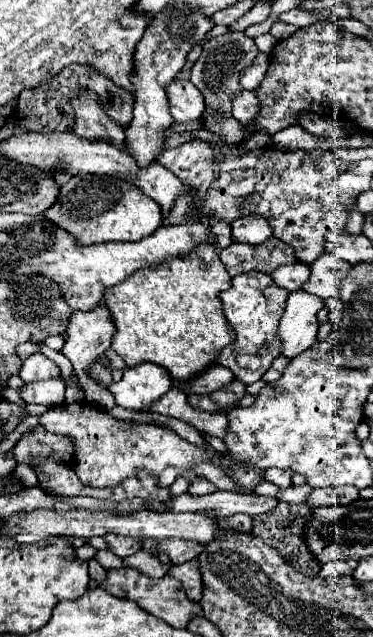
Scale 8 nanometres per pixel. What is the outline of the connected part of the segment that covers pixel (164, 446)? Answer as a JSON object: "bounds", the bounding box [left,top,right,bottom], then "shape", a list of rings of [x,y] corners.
{"bounds":[40,401,264,493],"shape":[[[86,401],[48,409],[40,417],[40,425],[44,425],[52,433],[66,435],[76,441],[78,459],[74,471],[80,477],[80,481],[90,487],[116,487],[120,481],[128,479],[136,471],[148,471],[150,475],[158,477],[164,469],[176,467],[180,473],[188,473],[204,463],[224,469],[224,473],[234,479],[240,493],[254,493],[256,487],[264,481],[264,471],[254,467],[250,461],[240,461],[228,453],[218,453],[218,451],[210,453],[182,439],[170,427],[140,425],[134,421],[114,419],[108,413],[96,409],[96,405]]]}

